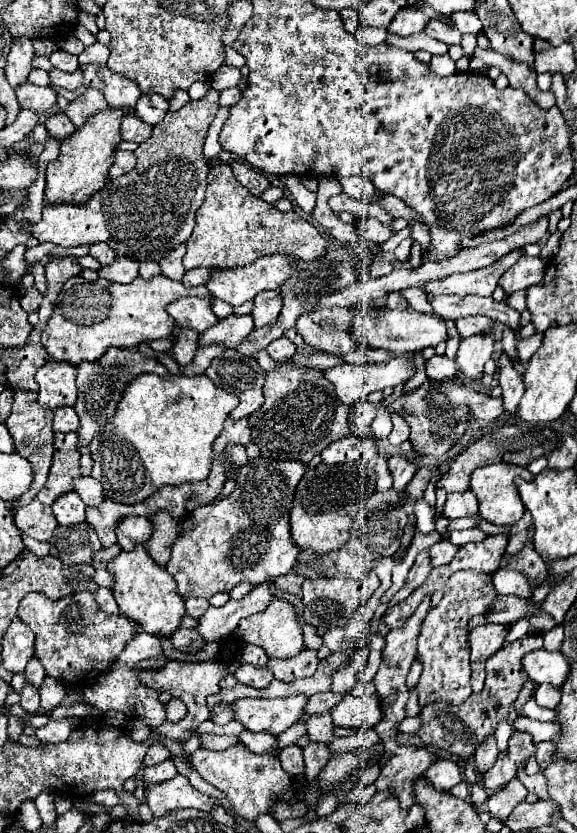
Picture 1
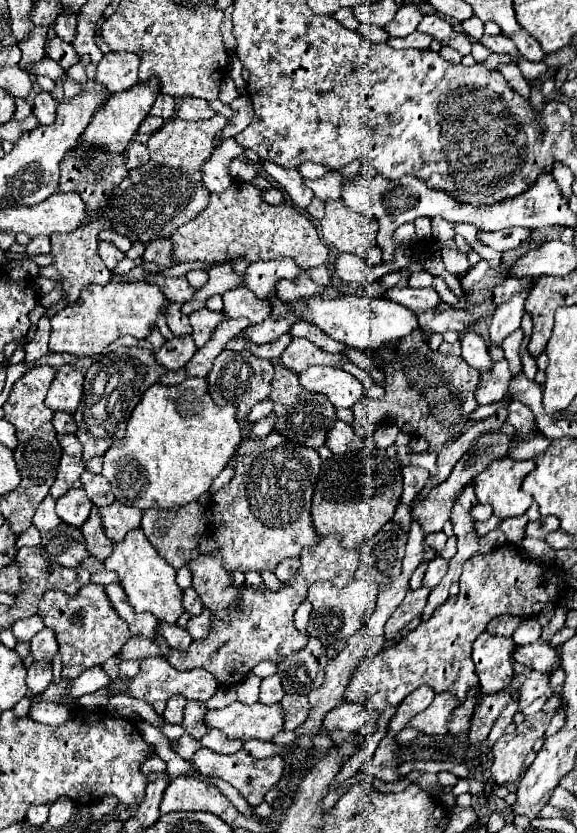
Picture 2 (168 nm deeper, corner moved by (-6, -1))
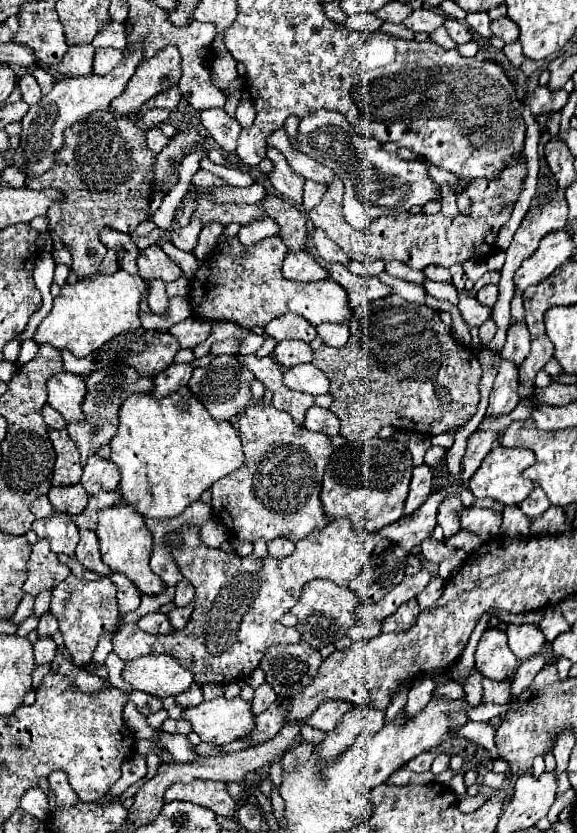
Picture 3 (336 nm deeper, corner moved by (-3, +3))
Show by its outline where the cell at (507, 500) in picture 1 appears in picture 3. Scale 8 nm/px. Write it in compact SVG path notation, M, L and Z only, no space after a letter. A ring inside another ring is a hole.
M495 447L489 451L489 455L483 459L481 467L475 471L475 475L469 479L471 493L475 497L491 497L503 505L519 505L523 499L529 497L533 491L533 483L529 479L523 479L523 471L535 463L535 453L529 449L507 449L507 447Z

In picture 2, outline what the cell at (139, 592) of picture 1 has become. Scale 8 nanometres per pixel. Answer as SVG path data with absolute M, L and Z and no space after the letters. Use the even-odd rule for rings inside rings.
M142 529L128 531L122 541L112 543L112 553L106 557L104 567L118 575L120 585L124 587L130 605L134 611L148 611L158 621L176 623L176 619L184 613L182 607L182 589L176 585L176 569L170 567L150 545Z

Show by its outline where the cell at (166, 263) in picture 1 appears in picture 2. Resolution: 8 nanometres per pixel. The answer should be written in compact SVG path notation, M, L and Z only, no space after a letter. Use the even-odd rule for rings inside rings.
M158 237L148 243L144 251L144 261L156 261L166 265L170 261L170 253L172 253L172 241L166 237Z

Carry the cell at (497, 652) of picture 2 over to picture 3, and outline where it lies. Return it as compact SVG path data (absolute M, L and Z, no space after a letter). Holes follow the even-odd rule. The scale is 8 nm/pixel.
M489 627L479 639L475 651L477 671L491 681L507 681L513 679L519 663L507 645L505 631L497 627Z

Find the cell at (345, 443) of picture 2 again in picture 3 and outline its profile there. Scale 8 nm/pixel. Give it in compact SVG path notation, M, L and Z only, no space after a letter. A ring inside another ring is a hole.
M313 405L309 411L307 411L307 417L305 417L305 429L309 431L317 431L317 433L325 433L329 437L335 437L339 435L339 419L329 411L329 409L321 409L317 405Z

